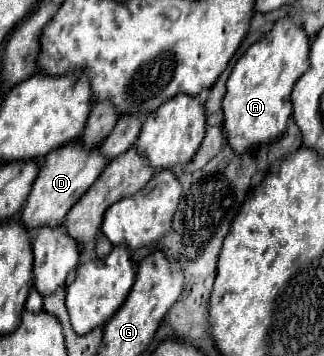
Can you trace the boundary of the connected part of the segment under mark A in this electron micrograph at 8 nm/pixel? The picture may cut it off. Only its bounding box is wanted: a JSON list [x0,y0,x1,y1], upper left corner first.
[223,16,307,154]

